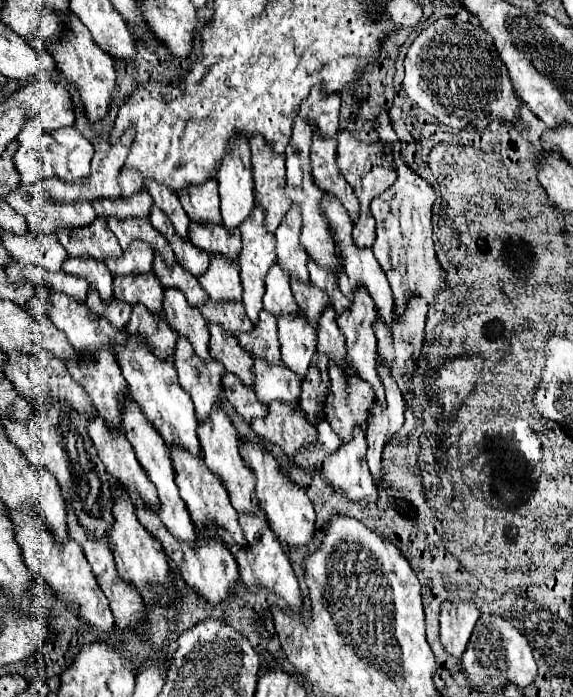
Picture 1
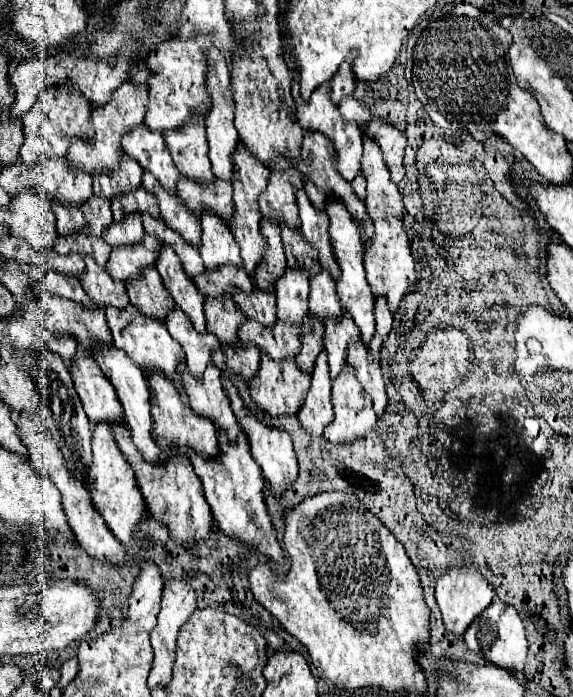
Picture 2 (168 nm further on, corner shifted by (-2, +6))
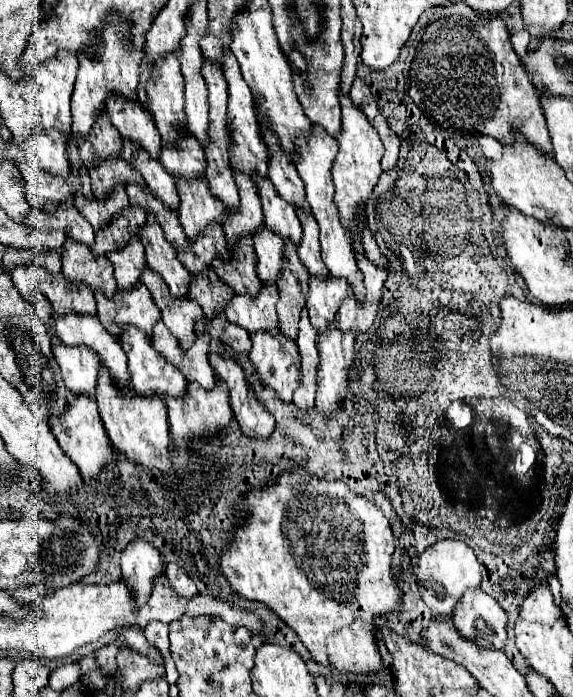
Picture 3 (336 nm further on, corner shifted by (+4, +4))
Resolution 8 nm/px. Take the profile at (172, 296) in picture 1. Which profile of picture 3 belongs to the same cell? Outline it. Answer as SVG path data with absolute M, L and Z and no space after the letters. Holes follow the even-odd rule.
M147 217L145 233L141 233L147 267L157 271L163 277L163 281L167 283L167 287L175 299L183 299L189 291L191 275L177 261L177 251L165 241L165 237L161 233L161 225L157 225L157 231L149 231L149 227L153 227L155 223L157 221L153 221L153 217Z

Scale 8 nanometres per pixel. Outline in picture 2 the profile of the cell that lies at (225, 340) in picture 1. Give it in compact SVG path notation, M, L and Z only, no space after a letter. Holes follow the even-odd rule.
M207 299L203 303L203 313L207 321L207 331L217 335L221 343L235 343L237 329L247 317L239 311L233 299Z

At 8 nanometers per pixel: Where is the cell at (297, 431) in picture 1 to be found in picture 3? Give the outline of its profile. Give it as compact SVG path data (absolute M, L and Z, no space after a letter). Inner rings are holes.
M253 333L253 347L249 351L249 361L255 367L255 375L263 389L271 389L279 395L281 401L291 403L295 389L301 385L301 357L297 353L297 345L283 335L273 337L271 333Z

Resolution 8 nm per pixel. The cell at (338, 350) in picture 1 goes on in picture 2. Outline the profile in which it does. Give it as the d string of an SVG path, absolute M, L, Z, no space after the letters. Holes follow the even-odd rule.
M321 271L309 277L309 311L317 319L335 319L341 315L341 303L335 291L335 281L329 271Z

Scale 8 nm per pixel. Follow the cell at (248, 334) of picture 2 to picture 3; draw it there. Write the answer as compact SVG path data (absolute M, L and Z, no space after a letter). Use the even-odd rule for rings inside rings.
M261 289L259 297L241 297L235 295L233 301L229 301L229 309L225 309L225 317L247 329L249 333L267 331L277 335L279 333L279 317L277 317L277 305L279 291L277 289Z

